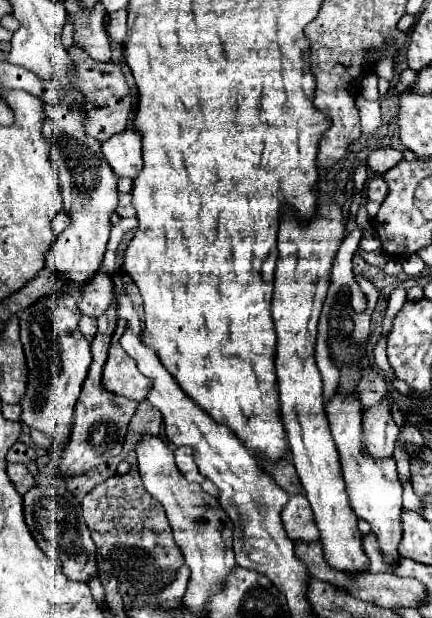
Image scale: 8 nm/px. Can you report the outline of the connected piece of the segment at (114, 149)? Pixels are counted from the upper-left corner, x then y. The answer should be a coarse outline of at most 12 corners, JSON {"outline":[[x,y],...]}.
{"outline":[[123,130],[103,142],[117,176],[135,178],[143,168],[141,136]]}

